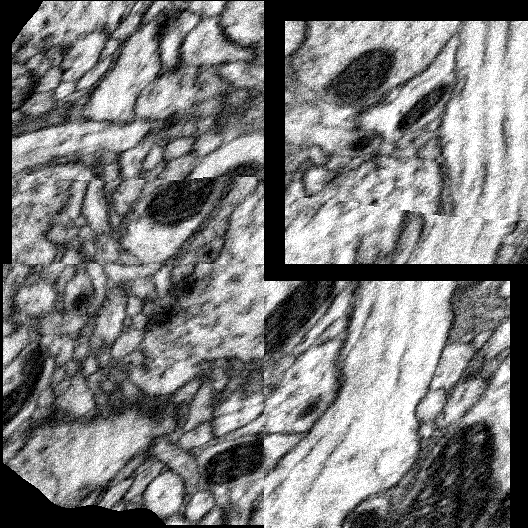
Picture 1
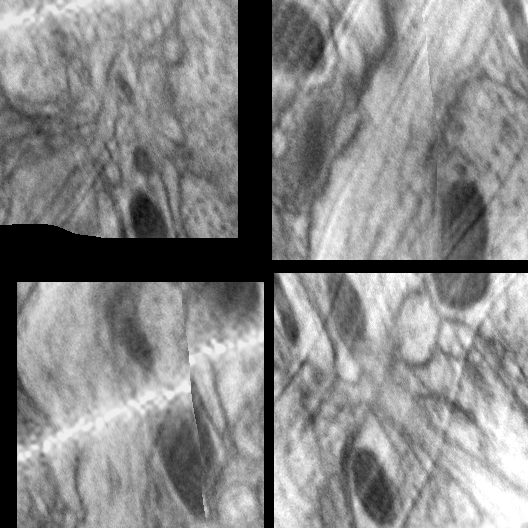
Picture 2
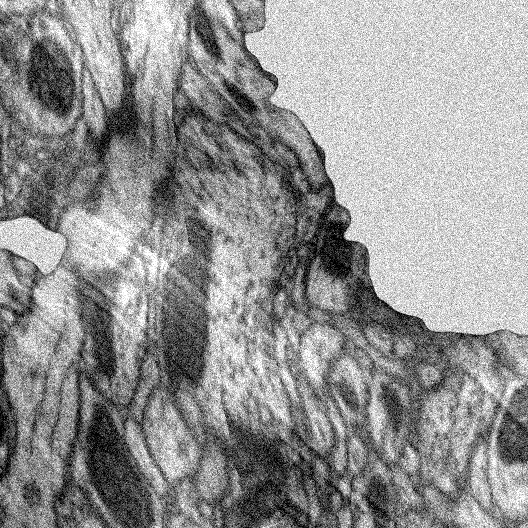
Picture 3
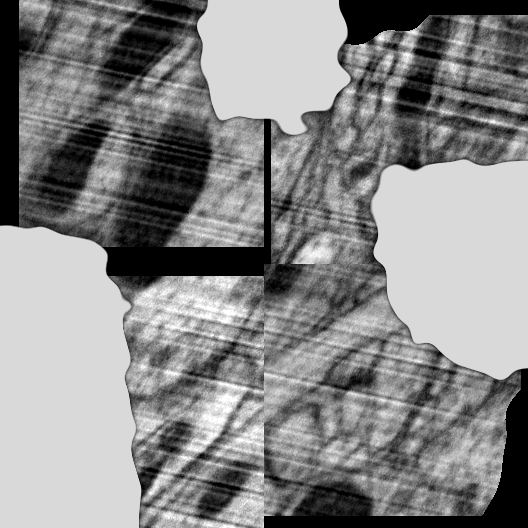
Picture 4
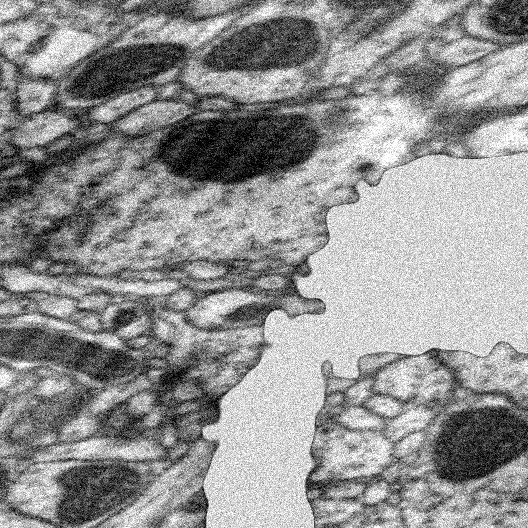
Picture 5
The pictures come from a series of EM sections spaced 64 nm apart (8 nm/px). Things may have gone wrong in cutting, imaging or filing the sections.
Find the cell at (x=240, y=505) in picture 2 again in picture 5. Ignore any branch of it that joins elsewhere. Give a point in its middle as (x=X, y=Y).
(x=44, y=128)

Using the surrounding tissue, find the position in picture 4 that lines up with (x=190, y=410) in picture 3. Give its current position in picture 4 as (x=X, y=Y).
(x=200, y=115)

